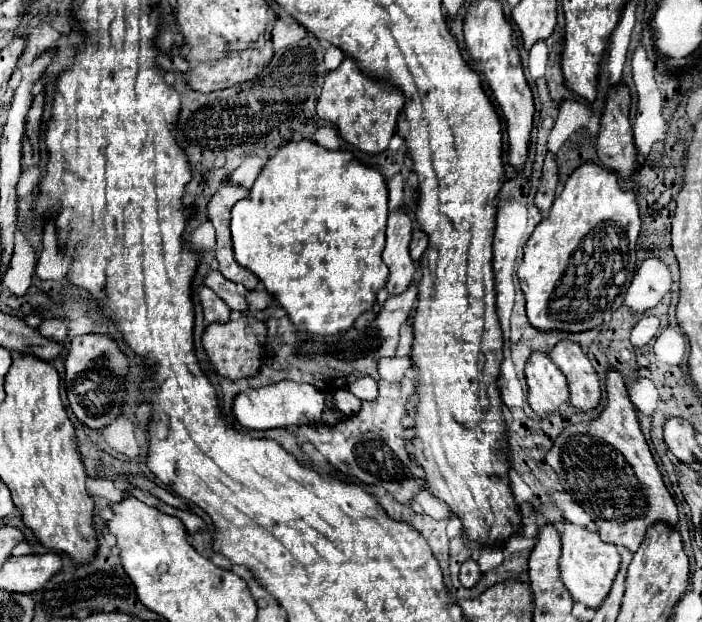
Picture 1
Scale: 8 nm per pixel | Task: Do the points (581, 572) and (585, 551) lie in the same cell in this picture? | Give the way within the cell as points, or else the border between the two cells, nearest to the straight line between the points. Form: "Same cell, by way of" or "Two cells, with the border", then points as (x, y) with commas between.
Same cell, by way of (584, 562)

